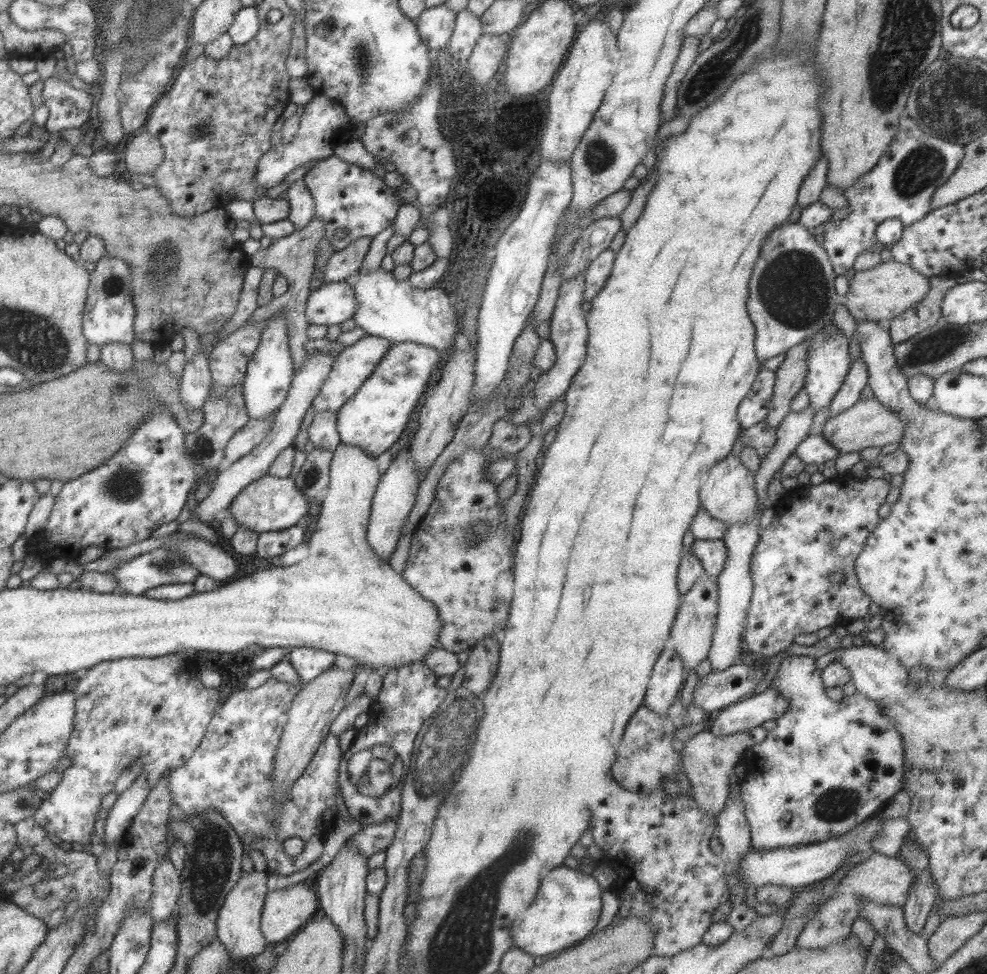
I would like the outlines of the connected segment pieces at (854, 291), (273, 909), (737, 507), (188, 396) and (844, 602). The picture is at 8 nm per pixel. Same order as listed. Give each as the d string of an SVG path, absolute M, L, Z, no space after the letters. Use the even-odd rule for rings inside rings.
M891 259L881 261L869 270L855 271L853 276L848 278L848 289L840 297L840 304L858 322L881 319L891 321L901 312L915 306L927 291L928 277L920 276L908 264L899 264Z
M303 882L266 892L259 930L269 943L281 942L319 913L318 899Z
M727 453L718 463L708 468L698 490L700 506L709 516L722 520L726 526L747 522L752 519L756 504L752 475L752 472L741 464L738 456Z
M203 344L199 352L183 365L178 387L178 398L190 409L201 410L209 396L212 378L209 372L208 358L203 354Z
M843 476L839 482L831 479L817 485L797 485L789 489L775 502L774 517L760 530L758 543L750 558L749 578L752 581L752 596L742 632L742 641L751 652L771 657L782 652L792 643L793 637L803 632L815 633L835 623L861 619L867 614L871 603L859 588L854 564L862 552L866 538L880 521L878 508L889 492L889 481L880 478ZM842 574L843 582L833 584L829 576Z

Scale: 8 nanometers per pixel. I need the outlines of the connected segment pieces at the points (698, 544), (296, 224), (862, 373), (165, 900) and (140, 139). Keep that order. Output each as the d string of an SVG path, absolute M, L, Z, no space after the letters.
M694 539L686 550L691 553L693 557L697 558L704 572L708 575L719 575L720 570L723 570L723 566L725 566L727 550L725 548L725 543L721 539Z
M302 179L295 181L283 192L289 203L289 216L294 231L303 229L315 215L314 200Z
M861 354L856 359L852 359L849 372L843 379L842 385L833 395L828 404L830 417L852 407L861 396L862 390L868 385L868 372Z
M164 856L153 873L148 911L153 923L165 922L176 910L180 895L180 871Z
M138 131L126 144L123 160L128 174L152 175L164 160L164 150L159 140L146 131Z

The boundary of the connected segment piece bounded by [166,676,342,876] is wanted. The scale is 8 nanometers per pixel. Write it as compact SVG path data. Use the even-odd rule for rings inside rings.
M270 676L253 690L244 689L231 694L211 716L205 734L193 754L185 764L171 769L170 775L166 778L172 804L181 809L183 814L193 816L209 809L218 812L239 837L243 854L248 854L250 850L259 850L266 860L267 872L279 873L283 876L297 872L299 869L303 870L310 862L319 858L325 836L334 826L338 815L335 807L335 792L338 787L338 764L342 754L337 742L338 736L331 733L319 743L311 760L294 780L292 787L289 787L290 791L286 792L284 799L278 805L274 805L272 801L274 756L284 724L288 719L291 701L303 686L303 682L294 685ZM292 837L301 839L304 847L301 853L289 857L283 853L282 844Z

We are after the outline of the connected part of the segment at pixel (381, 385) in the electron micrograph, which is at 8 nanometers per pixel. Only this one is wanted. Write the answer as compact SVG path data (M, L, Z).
M391 342L373 372L362 382L355 394L336 410L336 429L340 443L356 446L373 457L390 448L403 432L409 414L438 360L437 350L430 346Z

